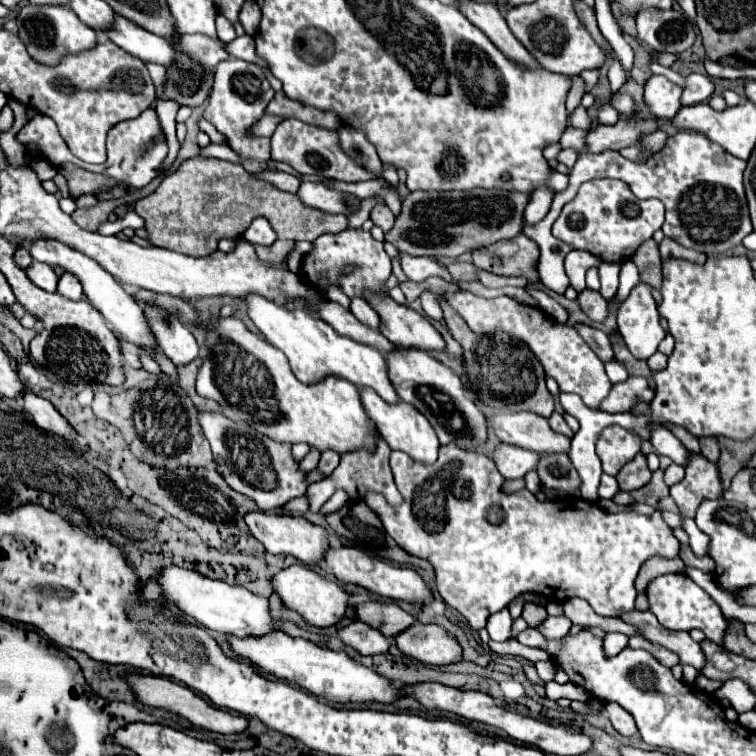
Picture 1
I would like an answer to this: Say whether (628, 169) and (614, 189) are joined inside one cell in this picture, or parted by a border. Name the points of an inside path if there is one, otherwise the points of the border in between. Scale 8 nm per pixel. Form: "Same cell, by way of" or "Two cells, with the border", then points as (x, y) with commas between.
Two cells, with the border (576, 196), (579, 188), (589, 180), (614, 178), (626, 182), (637, 198), (657, 198)

